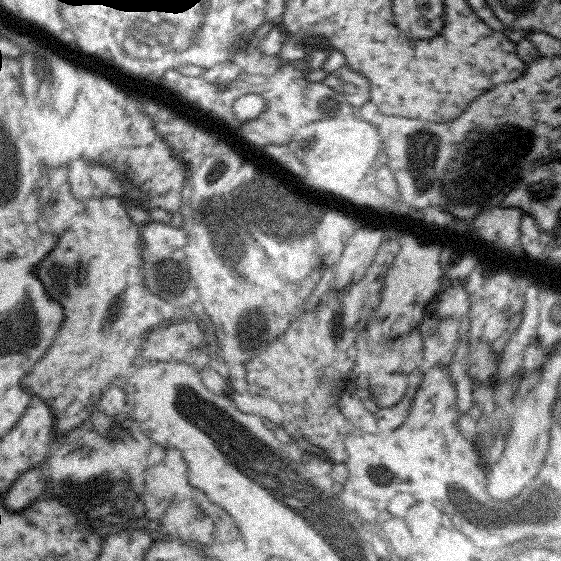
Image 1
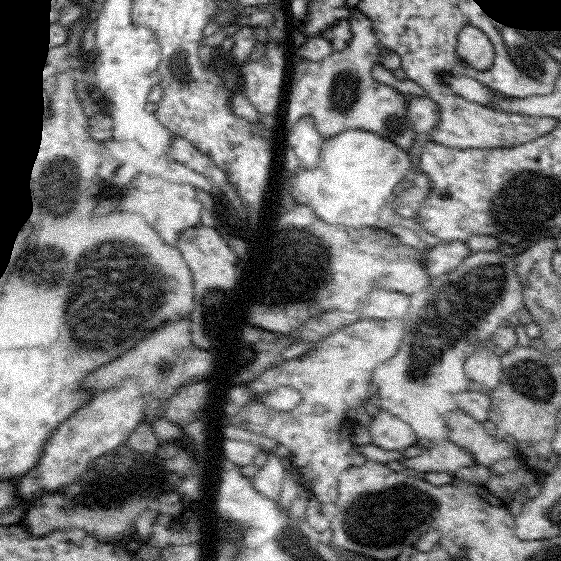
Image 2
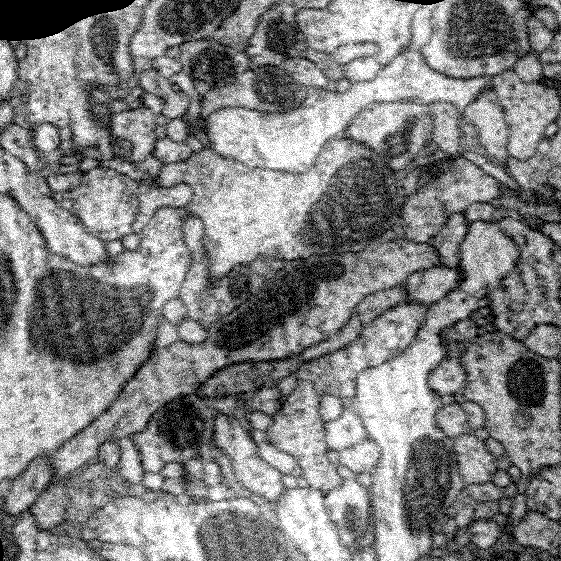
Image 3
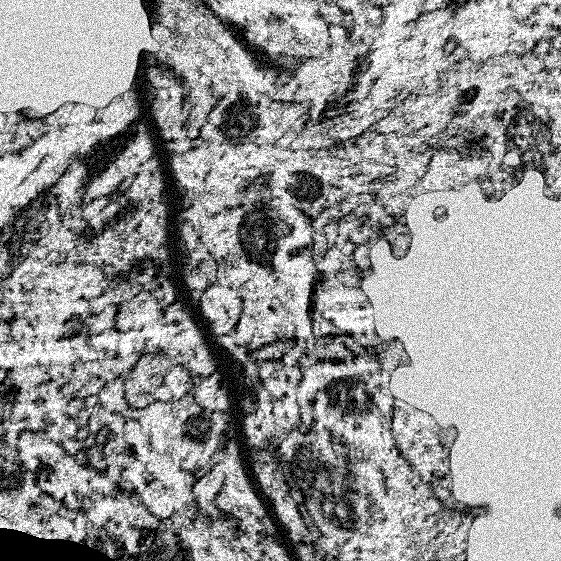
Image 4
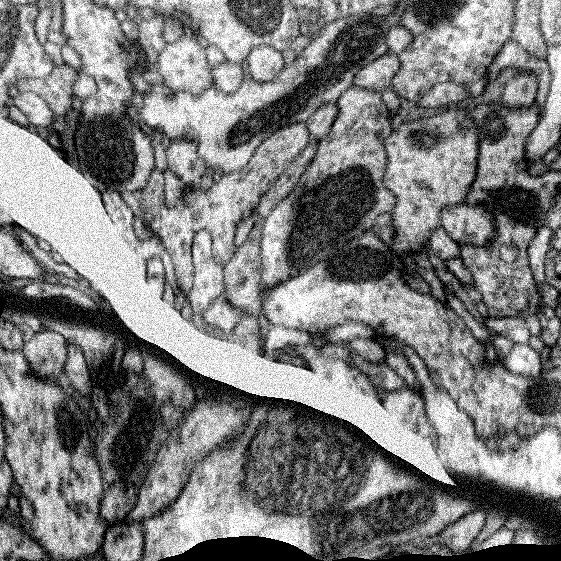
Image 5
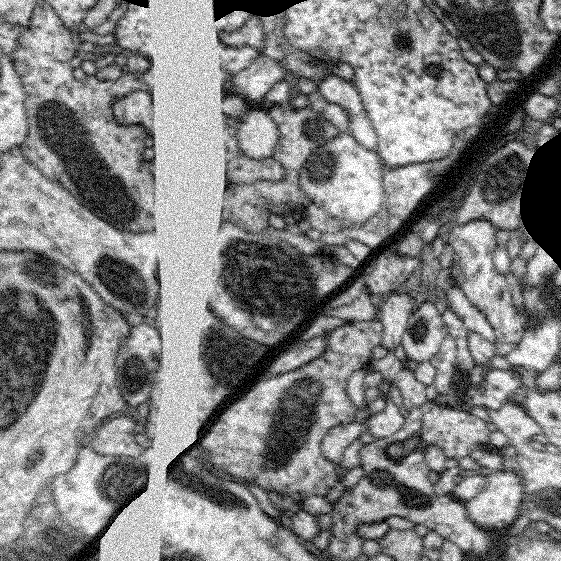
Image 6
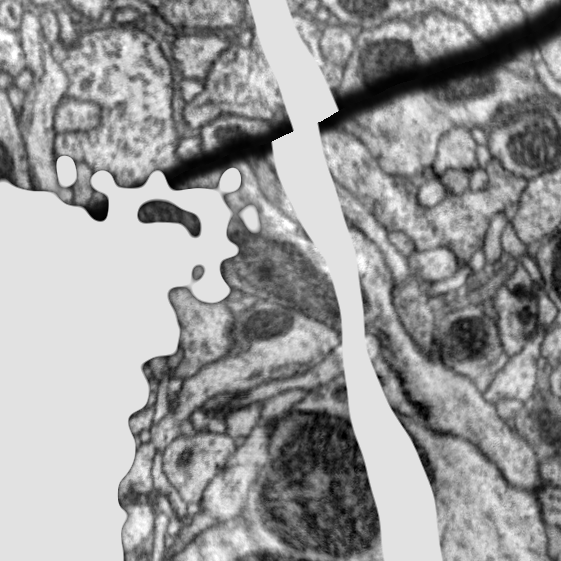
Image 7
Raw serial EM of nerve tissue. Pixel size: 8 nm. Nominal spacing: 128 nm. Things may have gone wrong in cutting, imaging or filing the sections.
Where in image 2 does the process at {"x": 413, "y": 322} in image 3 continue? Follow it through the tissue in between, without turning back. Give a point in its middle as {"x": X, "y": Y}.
{"x": 335, "y": 379}

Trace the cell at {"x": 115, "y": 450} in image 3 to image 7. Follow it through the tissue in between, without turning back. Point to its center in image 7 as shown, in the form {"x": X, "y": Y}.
{"x": 508, "y": 408}

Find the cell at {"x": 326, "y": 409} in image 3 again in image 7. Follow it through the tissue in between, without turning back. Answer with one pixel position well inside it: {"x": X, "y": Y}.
{"x": 432, "y": 191}

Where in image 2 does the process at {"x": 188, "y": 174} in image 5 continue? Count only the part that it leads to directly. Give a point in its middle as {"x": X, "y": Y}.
{"x": 391, "y": 435}

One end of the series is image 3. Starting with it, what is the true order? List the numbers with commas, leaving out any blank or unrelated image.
3, 7, 5, 2, 4, 1, 6

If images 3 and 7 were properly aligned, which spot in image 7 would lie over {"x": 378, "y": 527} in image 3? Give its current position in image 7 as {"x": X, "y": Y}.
{"x": 530, "y": 126}

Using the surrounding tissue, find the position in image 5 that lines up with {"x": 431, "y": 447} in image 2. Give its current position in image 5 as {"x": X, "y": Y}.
{"x": 180, "y": 108}

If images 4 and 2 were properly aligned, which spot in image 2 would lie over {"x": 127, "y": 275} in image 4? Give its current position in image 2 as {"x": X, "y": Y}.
{"x": 358, "y": 443}

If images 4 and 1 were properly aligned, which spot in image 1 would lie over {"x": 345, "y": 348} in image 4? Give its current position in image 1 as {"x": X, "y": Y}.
{"x": 381, "y": 165}

